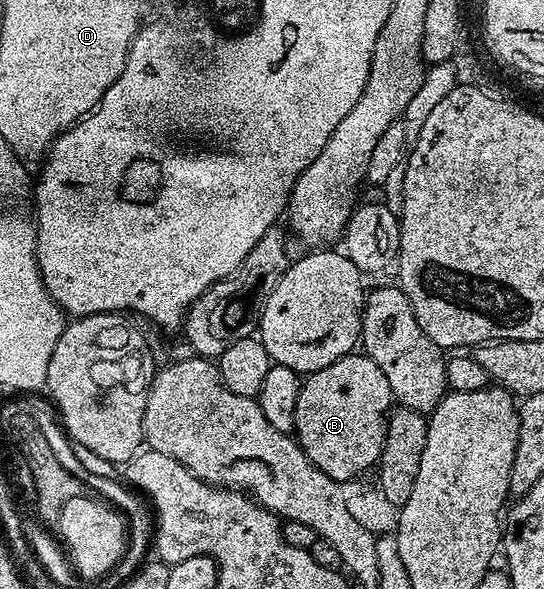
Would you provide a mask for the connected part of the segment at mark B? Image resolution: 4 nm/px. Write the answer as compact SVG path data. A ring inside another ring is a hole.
M348 354L321 370L310 373L299 385L293 435L311 459L313 466L325 470L329 478L340 482L362 477L366 468L374 469L387 437L387 418L393 408L389 381L381 374L381 366L366 354Z

